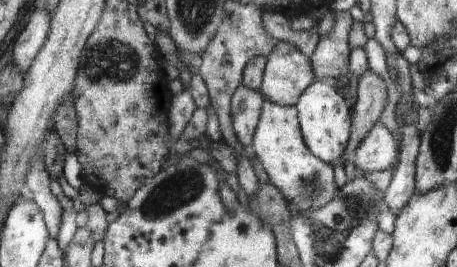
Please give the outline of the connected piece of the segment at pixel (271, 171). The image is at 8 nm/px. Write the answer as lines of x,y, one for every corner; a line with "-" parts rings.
264,100
251,144
254,147
252,153
262,163
269,181
281,191
288,205
294,205
295,213
311,212
312,209
324,209
324,205
332,205
336,193
341,189
336,181
337,165
323,162
308,149
299,126
296,106
288,107

